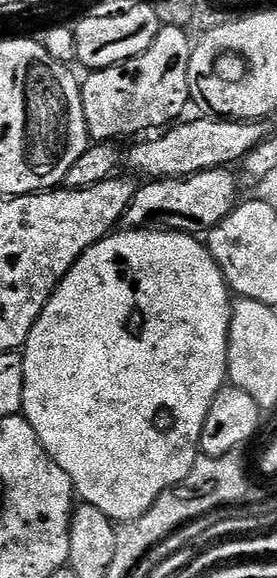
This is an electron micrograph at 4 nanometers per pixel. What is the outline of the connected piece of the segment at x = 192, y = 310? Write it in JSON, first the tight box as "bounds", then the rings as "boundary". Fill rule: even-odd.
{"bounds":[23,229,233,521],"boundary":[[[120,229],[99,239],[83,257],[68,270],[66,277],[48,298],[30,337],[24,343],[24,409],[23,418],[38,433],[44,454],[49,455],[70,477],[75,494],[83,502],[102,509],[113,521],[136,519],[166,489],[176,487],[192,471],[201,454],[202,425],[206,413],[214,405],[214,397],[226,386],[228,379],[228,334],[232,320],[233,296],[222,277],[214,257],[195,234],[163,229]]]}

